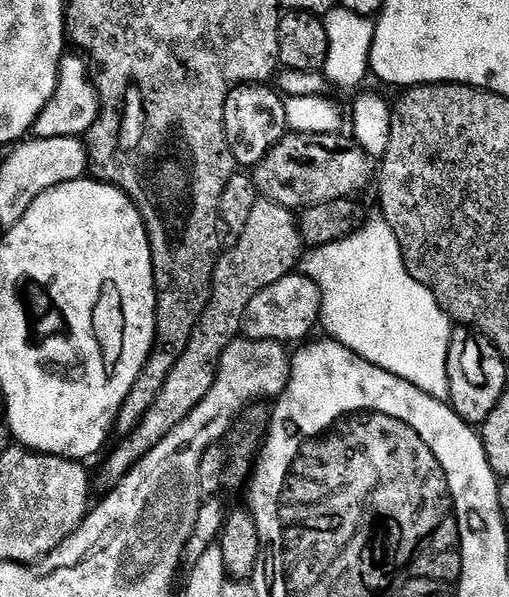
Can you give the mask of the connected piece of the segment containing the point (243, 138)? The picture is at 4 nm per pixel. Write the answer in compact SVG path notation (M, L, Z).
M243 85L235 87L226 95L222 127L230 158L239 168L253 169L261 164L266 155L279 146L287 130L283 96L277 90L269 91L268 88L266 85Z

